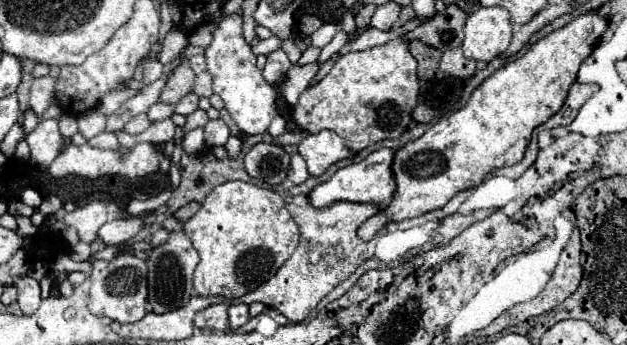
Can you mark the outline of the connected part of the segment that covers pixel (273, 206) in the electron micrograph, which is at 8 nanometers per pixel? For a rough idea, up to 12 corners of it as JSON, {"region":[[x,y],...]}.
{"region":[[213,188],[183,230],[193,288],[239,298],[299,244],[275,190]]}

